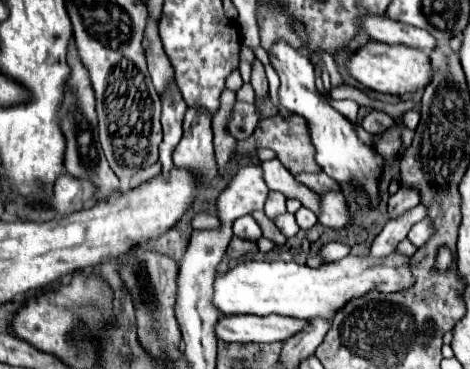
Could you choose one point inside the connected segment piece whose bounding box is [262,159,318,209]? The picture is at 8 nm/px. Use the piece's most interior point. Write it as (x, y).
(278, 178)

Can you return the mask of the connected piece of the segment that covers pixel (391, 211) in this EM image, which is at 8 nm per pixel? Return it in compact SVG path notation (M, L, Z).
M398 189L398 193L388 199L388 215L390 215L390 219L398 219L406 211L416 207L418 203L420 203L418 191L414 191L414 189L406 189L406 191Z

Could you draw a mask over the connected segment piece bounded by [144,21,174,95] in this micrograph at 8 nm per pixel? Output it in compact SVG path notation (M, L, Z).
M148 21L148 29L144 35L144 49L146 49L146 59L148 59L148 71L152 77L152 83L162 95L174 85L174 67L170 65L168 55L164 53L160 35L158 35L158 25Z

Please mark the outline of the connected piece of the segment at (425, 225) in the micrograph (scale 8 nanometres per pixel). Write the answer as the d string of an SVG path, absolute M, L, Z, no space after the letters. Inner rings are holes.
M422 219L416 225L412 225L412 229L408 233L410 243L416 245L416 247L420 247L428 237L430 237L430 221L428 219Z

